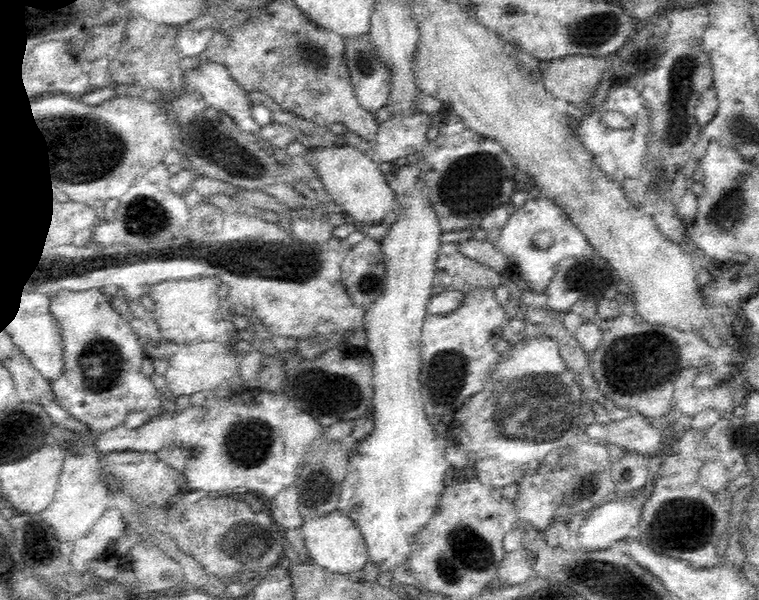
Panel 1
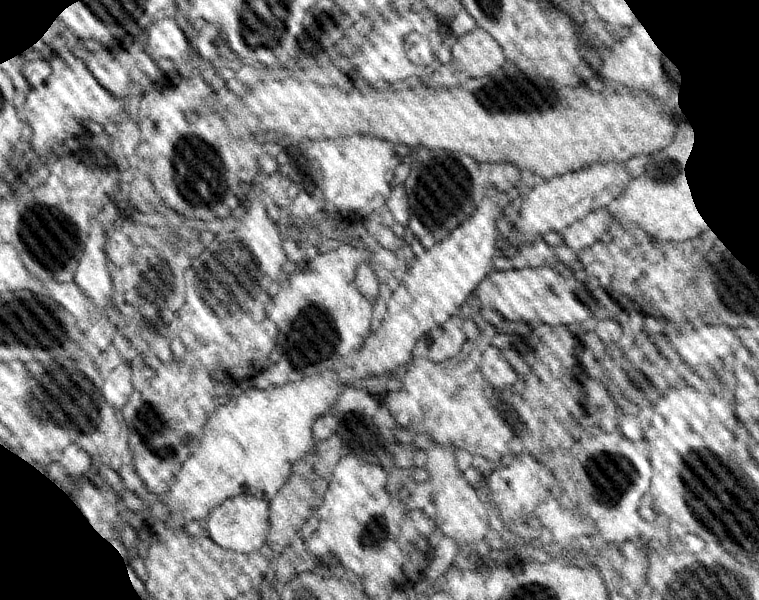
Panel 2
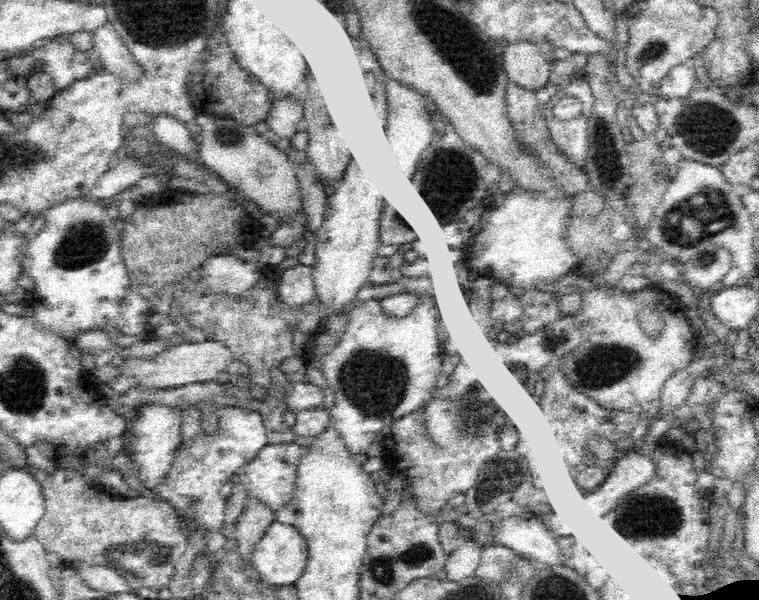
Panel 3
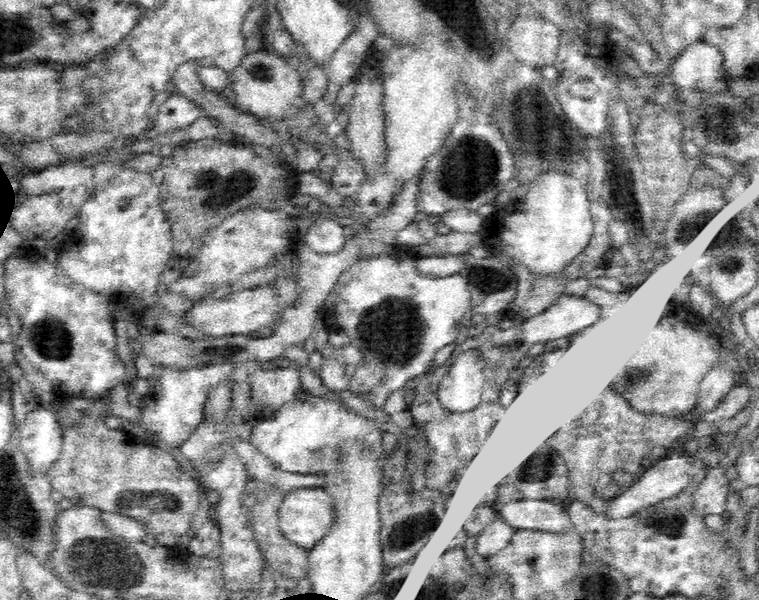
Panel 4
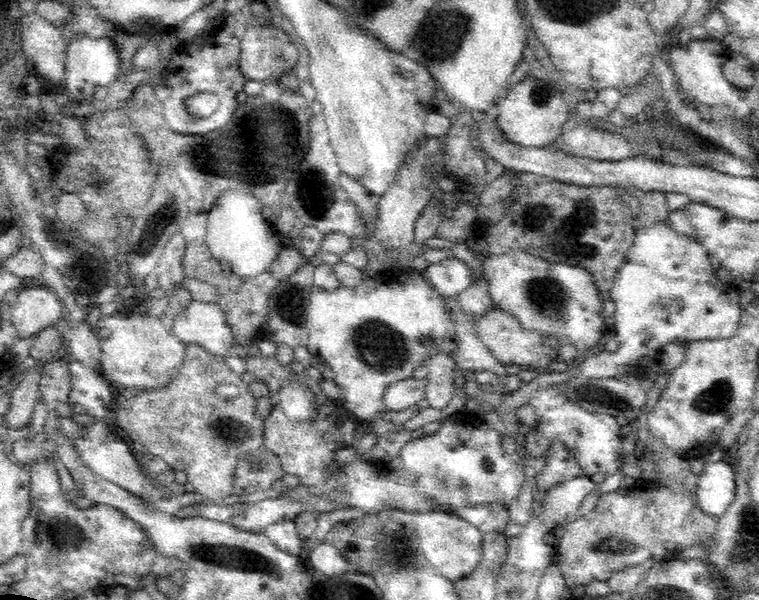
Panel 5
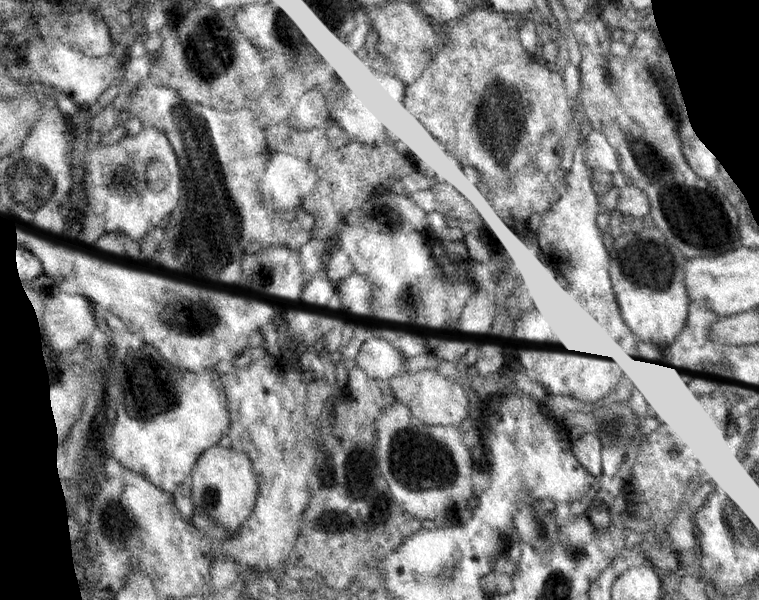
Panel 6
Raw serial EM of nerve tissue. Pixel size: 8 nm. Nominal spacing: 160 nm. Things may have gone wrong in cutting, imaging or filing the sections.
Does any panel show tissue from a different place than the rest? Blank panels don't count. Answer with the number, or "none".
none

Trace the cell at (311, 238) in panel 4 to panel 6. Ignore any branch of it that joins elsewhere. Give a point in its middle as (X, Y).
(376, 356)

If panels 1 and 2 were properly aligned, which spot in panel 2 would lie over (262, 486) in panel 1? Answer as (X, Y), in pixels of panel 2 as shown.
(337, 549)

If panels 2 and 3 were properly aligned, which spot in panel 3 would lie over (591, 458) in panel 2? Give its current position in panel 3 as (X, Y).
(103, 238)

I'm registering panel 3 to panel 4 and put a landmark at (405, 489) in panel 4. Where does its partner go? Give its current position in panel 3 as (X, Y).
(389, 524)

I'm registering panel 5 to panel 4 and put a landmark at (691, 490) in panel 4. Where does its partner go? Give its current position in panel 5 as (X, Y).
(99, 474)

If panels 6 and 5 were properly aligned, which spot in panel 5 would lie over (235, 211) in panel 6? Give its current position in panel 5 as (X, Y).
(250, 181)

